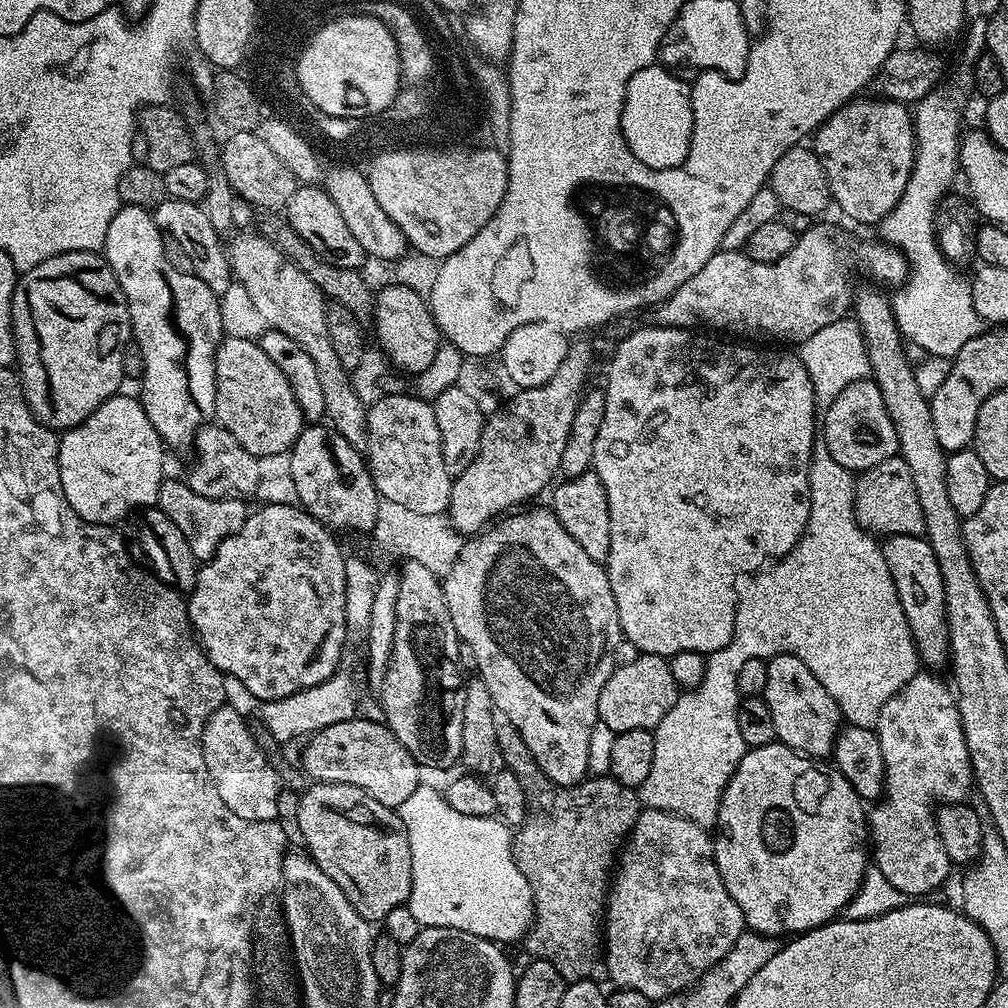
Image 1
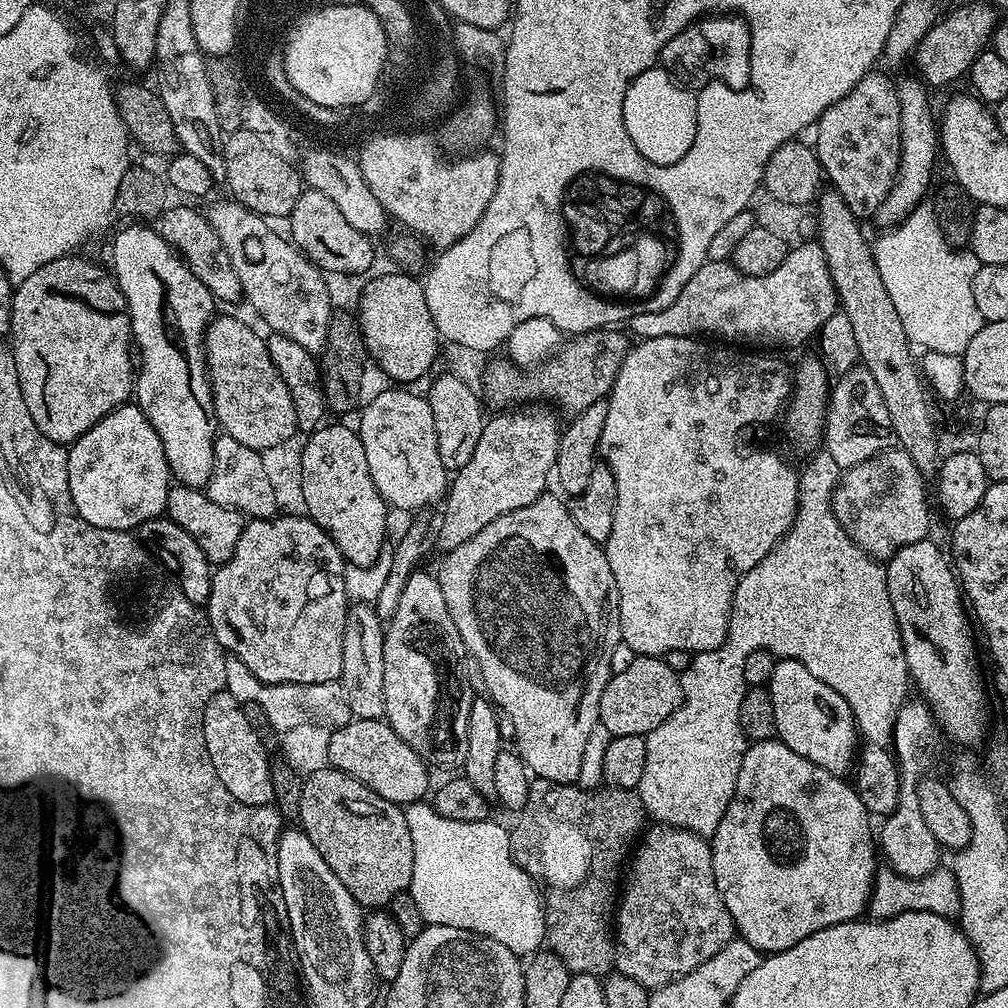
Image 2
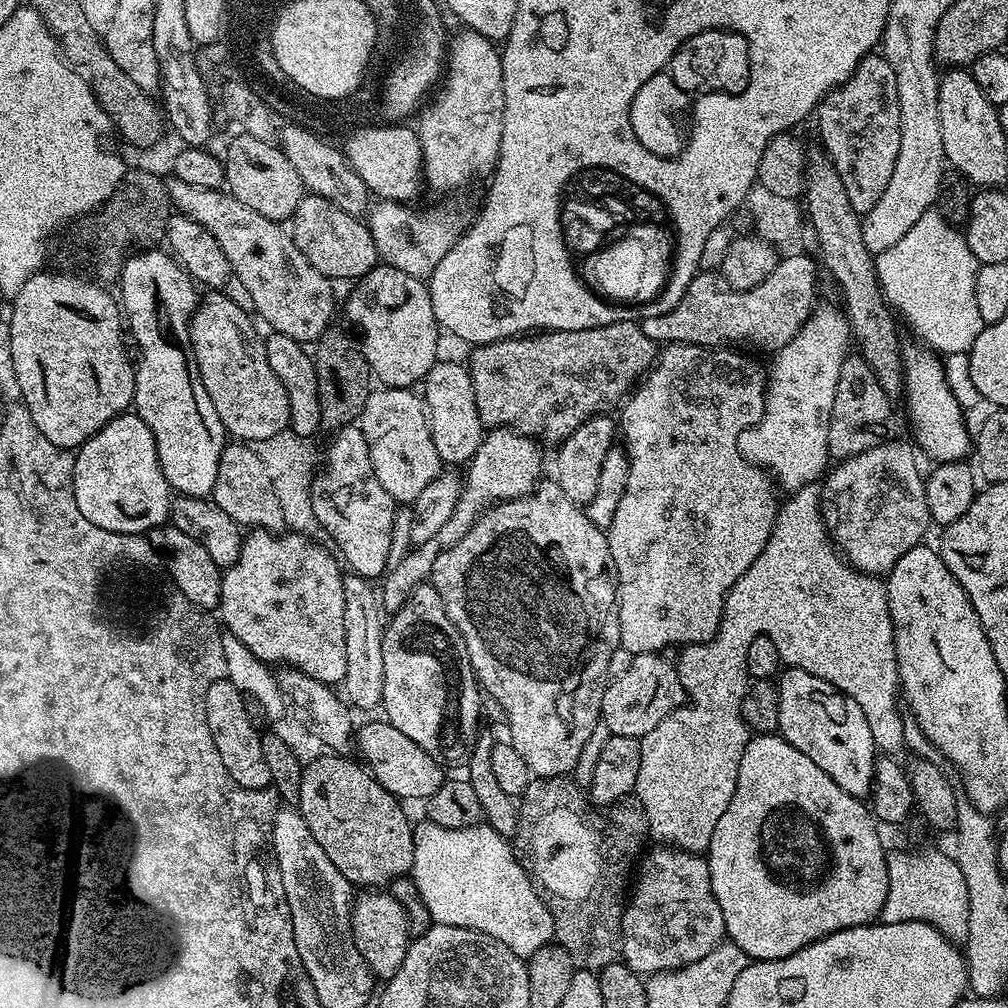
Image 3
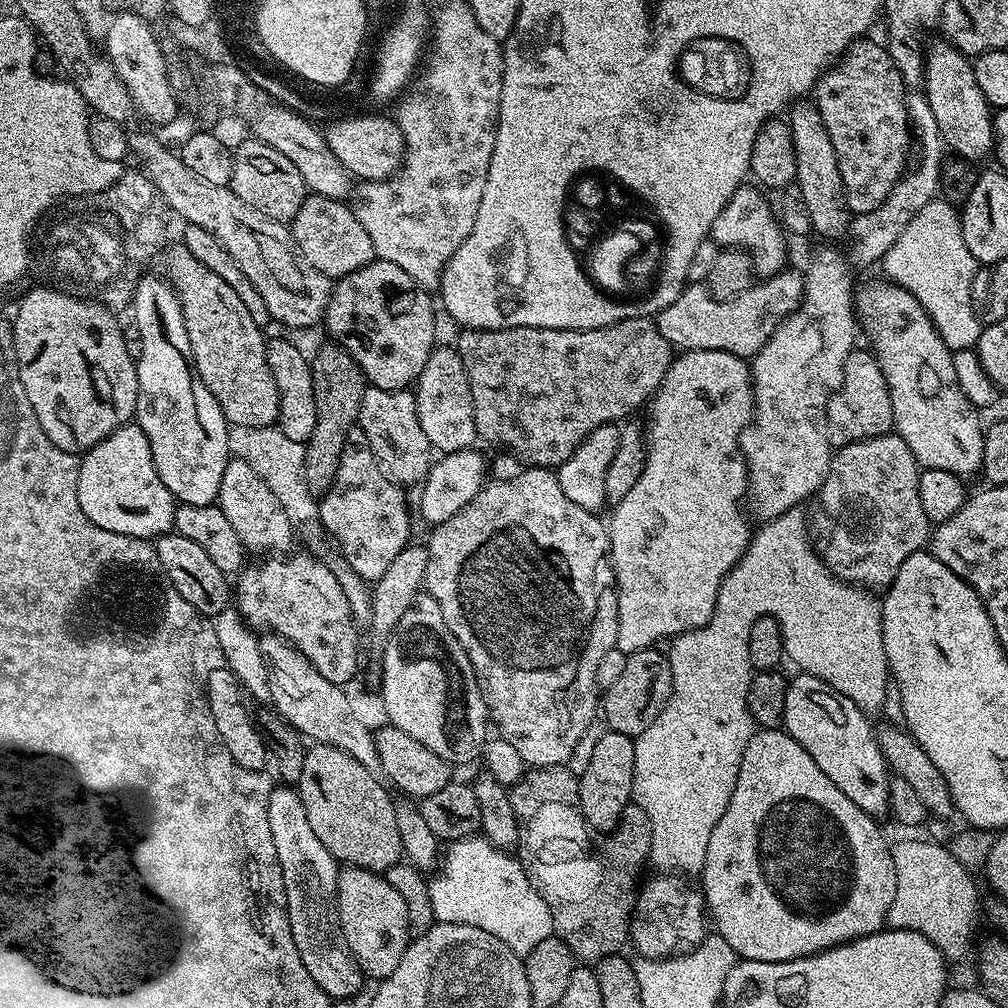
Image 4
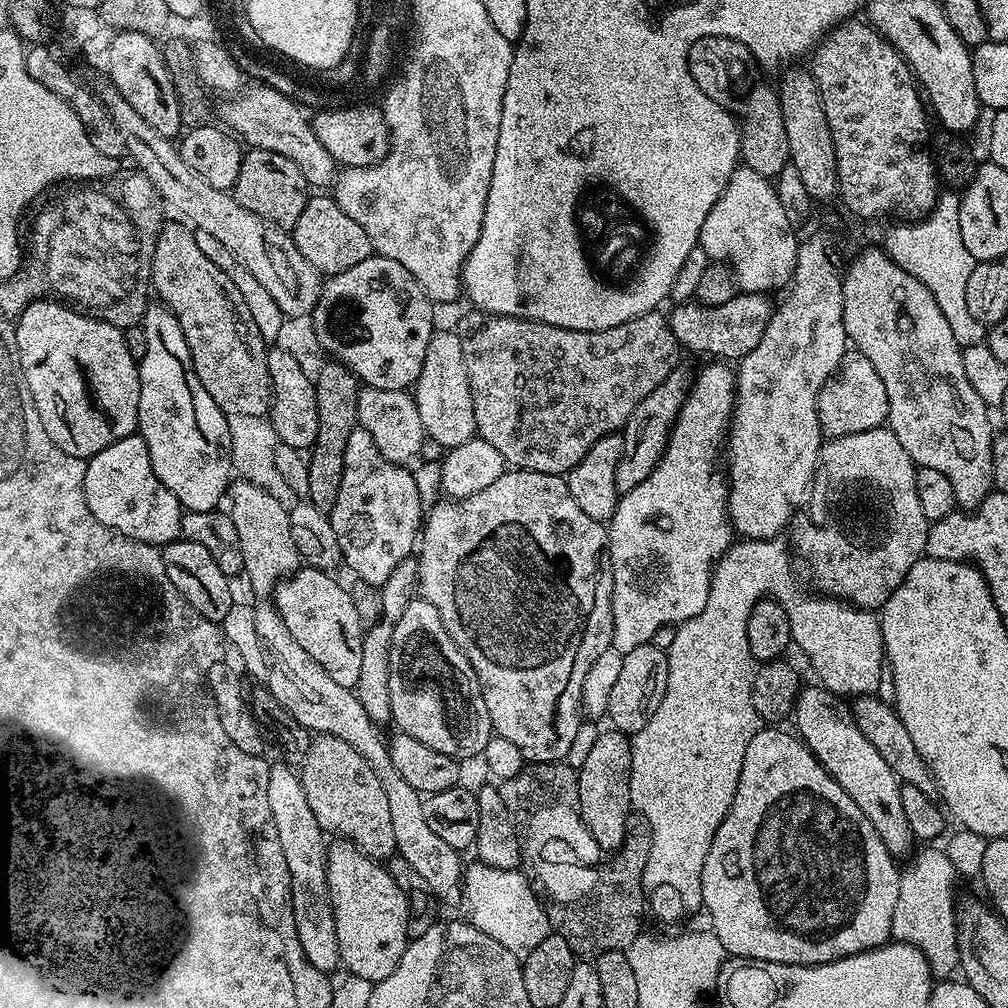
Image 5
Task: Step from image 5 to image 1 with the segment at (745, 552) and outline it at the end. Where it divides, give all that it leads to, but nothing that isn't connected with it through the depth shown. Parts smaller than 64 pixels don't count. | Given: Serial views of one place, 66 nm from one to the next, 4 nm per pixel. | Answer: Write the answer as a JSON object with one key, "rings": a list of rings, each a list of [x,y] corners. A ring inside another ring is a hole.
{"rings":[[[818,438],[810,462],[810,518],[806,530],[794,550],[780,557],[767,570],[753,575],[743,585],[736,602],[734,634],[730,642],[705,659],[705,676],[700,684],[680,695],[670,714],[666,714],[652,732],[654,763],[650,766],[650,774],[646,774],[646,782],[642,782],[638,789],[644,808],[673,812],[705,830],[715,825],[722,794],[746,751],[742,733],[738,730],[738,706],[742,699],[738,690],[738,673],[750,658],[768,660],[782,654],[798,658],[798,662],[803,662],[810,674],[826,686],[830,698],[838,702],[841,717],[848,724],[871,729],[875,729],[882,706],[886,706],[886,702],[890,702],[890,698],[894,698],[894,694],[898,694],[898,690],[902,690],[902,686],[921,671],[920,657],[916,654],[910,626],[902,614],[896,583],[894,578],[890,578],[884,549],[875,535],[861,528],[855,511],[853,473],[838,466],[830,455],[830,448]]]}

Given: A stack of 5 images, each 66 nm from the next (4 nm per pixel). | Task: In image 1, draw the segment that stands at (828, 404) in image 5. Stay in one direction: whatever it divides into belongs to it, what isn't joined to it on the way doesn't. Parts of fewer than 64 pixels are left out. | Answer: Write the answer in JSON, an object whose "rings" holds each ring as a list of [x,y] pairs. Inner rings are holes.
{"rings":[[[867,378],[852,382],[828,408],[823,409],[822,439],[825,446],[830,448],[834,462],[853,474],[870,470],[878,466],[878,462],[886,462],[886,458],[899,453],[898,434],[894,434],[894,422],[890,422],[890,414],[886,414],[886,402],[882,402],[882,390],[878,390],[875,380]]]}

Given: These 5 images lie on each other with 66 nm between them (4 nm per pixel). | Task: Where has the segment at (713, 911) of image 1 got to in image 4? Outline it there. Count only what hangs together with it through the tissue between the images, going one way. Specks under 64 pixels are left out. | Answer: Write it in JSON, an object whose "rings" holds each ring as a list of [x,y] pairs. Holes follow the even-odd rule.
{"rings":[[[656,874],[653,880],[645,879],[636,898],[636,908],[633,910],[630,944],[640,951],[641,957],[650,960],[665,960],[668,956],[679,956],[697,948],[710,932],[710,920],[706,915],[704,893],[699,887],[687,884],[680,874]]]}

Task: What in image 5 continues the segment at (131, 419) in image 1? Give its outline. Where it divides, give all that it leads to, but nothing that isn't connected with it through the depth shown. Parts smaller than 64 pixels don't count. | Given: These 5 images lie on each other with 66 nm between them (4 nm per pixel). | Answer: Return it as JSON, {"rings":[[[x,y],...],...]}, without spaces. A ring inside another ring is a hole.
{"rings":[[[138,434],[122,438],[106,446],[106,450],[88,457],[84,493],[94,518],[115,532],[157,546],[181,539],[182,509],[178,498],[174,498],[154,474],[146,442]]]}

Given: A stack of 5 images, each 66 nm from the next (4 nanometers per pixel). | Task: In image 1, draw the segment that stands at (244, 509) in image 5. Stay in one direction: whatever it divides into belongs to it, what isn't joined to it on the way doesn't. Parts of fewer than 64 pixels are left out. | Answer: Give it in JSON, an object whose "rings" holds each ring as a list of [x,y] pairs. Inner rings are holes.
{"rings":[[[209,423],[197,432],[195,452],[196,465],[193,466],[192,473],[186,476],[186,483],[198,494],[215,500],[248,498],[256,487],[261,487],[259,459],[250,454],[250,450],[243,448],[234,438],[234,434],[220,427],[219,423]]]}

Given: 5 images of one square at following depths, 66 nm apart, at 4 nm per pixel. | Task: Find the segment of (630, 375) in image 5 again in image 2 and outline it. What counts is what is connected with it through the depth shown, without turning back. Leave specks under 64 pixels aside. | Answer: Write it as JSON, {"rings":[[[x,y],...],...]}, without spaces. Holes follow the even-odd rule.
{"rings":[[[611,327],[573,335],[565,339],[547,360],[527,370],[508,358],[493,359],[484,372],[483,399],[487,403],[489,400],[496,410],[508,410],[525,402],[551,402],[561,413],[567,414],[586,410],[586,406],[594,406],[594,402],[604,400],[618,378],[630,347],[629,337],[621,332]]]}

